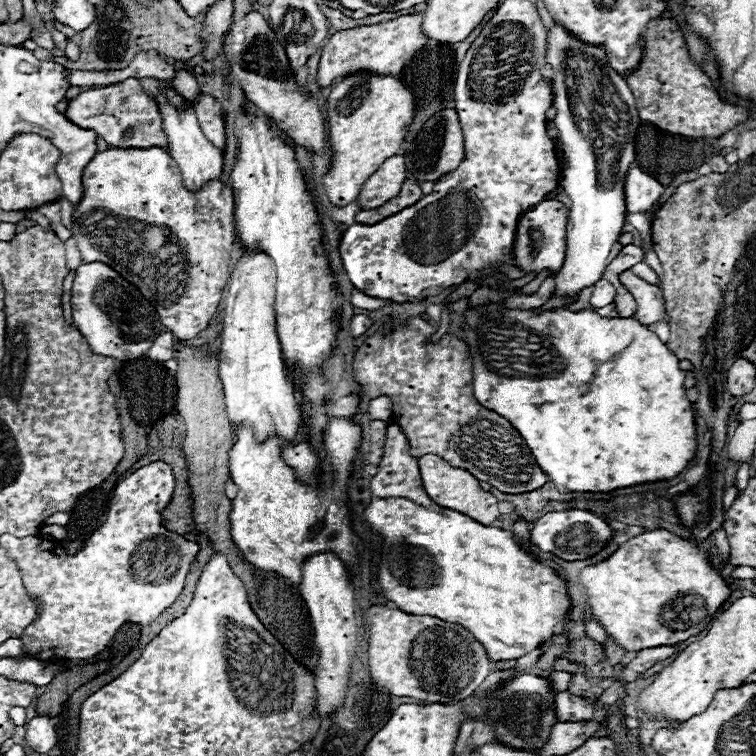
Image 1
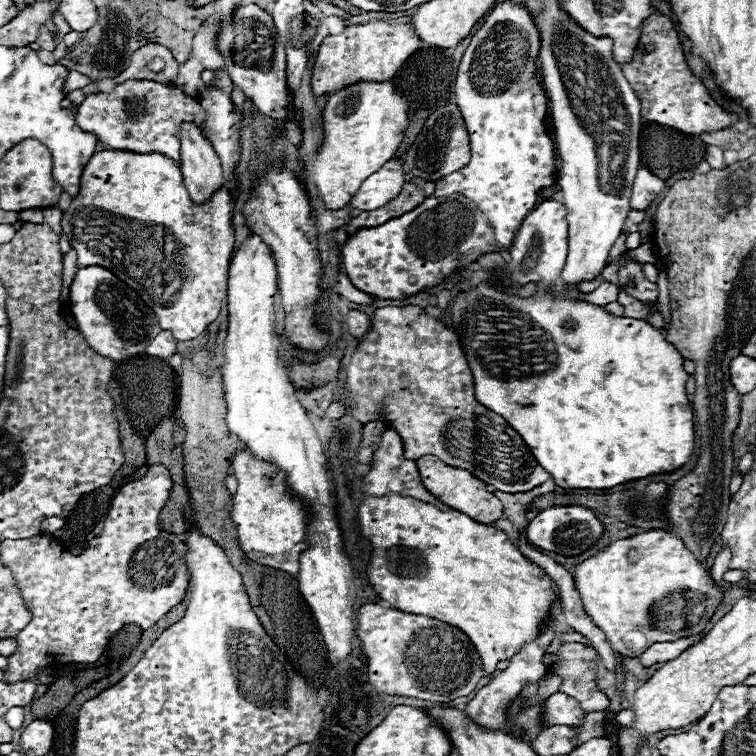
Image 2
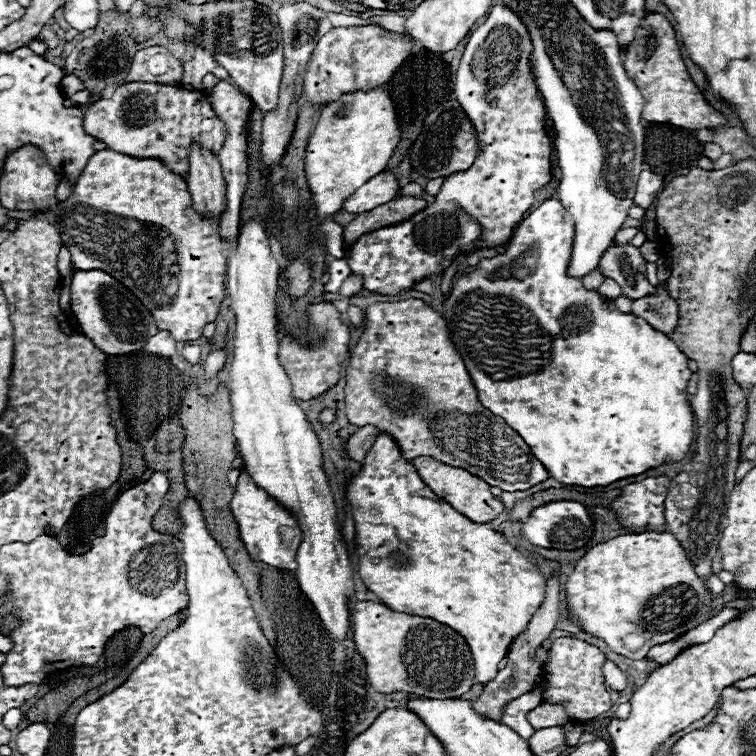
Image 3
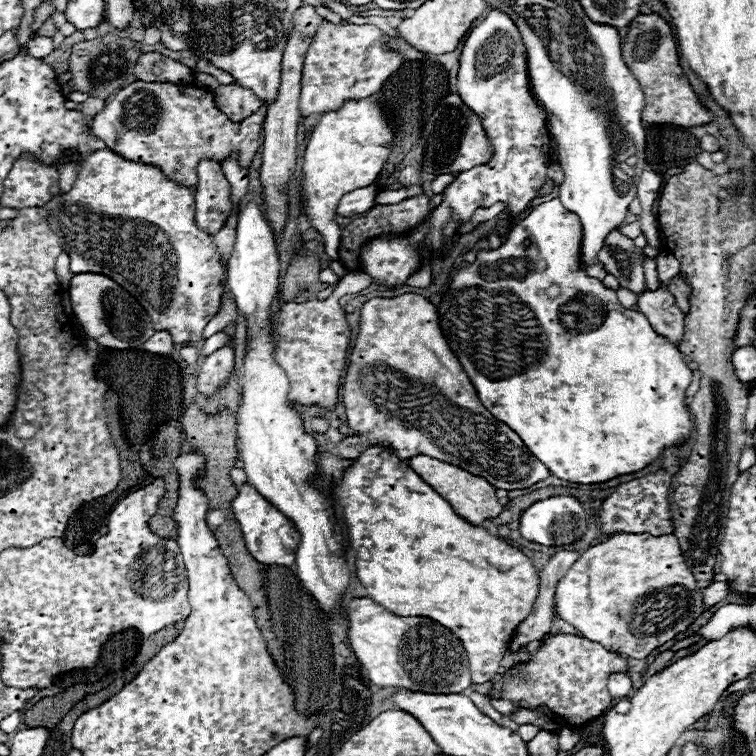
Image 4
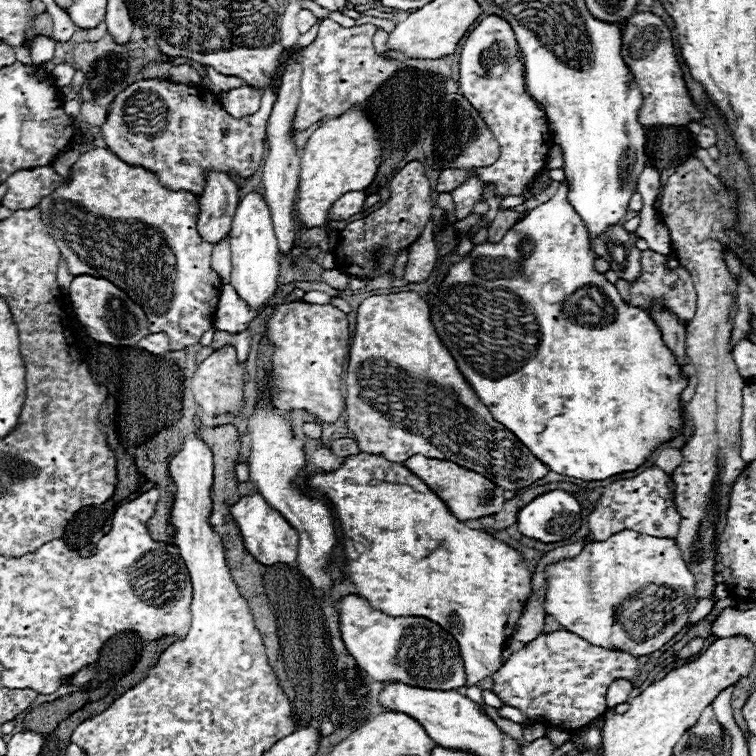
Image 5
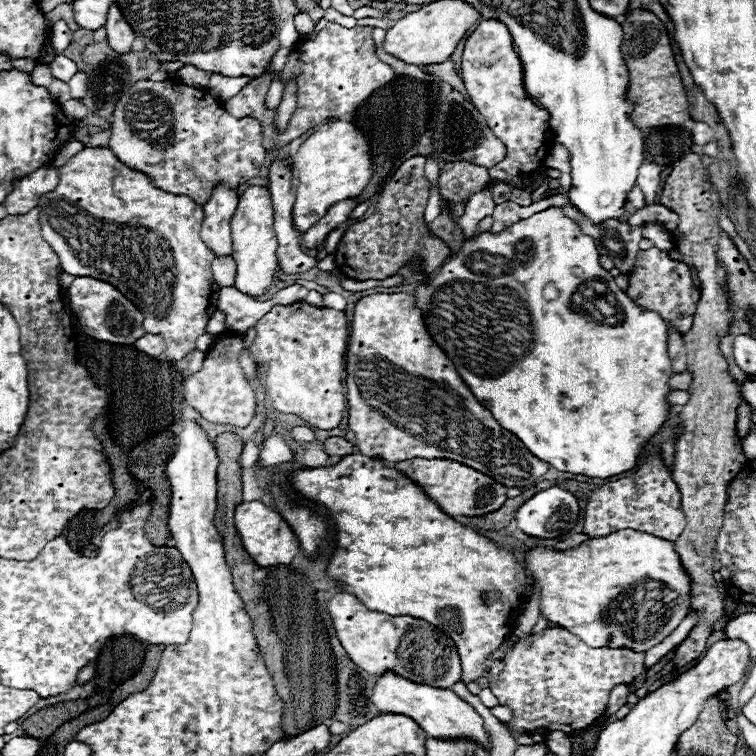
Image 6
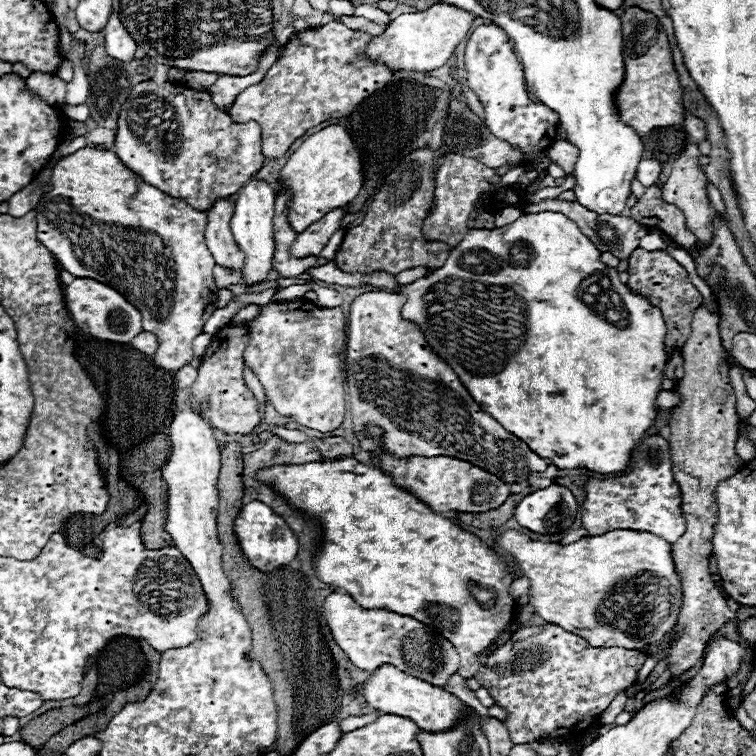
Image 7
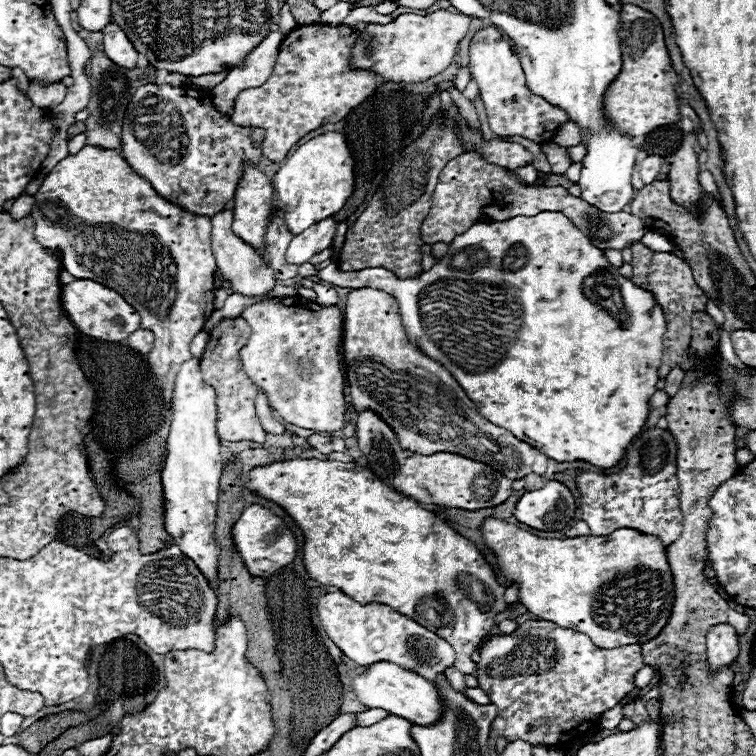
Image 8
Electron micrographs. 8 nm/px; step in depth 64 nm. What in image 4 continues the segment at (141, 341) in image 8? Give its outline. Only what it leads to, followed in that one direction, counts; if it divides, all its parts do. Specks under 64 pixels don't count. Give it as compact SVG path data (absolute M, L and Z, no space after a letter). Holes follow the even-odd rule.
M156 332L142 346L144 346L144 350L154 352L154 354L170 354L174 350L174 342L172 342L168 332Z

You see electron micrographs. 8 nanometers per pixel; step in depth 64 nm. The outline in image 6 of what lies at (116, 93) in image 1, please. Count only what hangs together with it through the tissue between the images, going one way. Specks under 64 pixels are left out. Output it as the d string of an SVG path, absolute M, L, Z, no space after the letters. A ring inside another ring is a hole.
M280 46L280 48L276 50L272 62L270 62L270 68L272 68L274 72L280 72L280 70L284 68L284 64L286 64L286 56L288 56L288 48L282 48L282 46ZM140 80L118 100L112 116L108 148L128 168L152 178L160 190L190 196L200 206L210 200L216 184L222 182L226 188L236 190L246 180L258 176L266 158L266 150L262 148L262 126L256 118L236 120L206 90L190 88L174 80ZM274 80L272 86L270 86L270 92L268 92L268 102L266 102L266 106L268 106L268 108L274 108L274 106L280 104L280 100L282 100L282 84Z

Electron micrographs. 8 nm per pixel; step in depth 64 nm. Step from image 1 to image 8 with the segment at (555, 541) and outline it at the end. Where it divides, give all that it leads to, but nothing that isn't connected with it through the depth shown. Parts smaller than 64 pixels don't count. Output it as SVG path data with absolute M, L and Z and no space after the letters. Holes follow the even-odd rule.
M548 480L542 488L528 490L516 502L514 518L536 530L562 530L576 516L576 500L572 492L556 480Z

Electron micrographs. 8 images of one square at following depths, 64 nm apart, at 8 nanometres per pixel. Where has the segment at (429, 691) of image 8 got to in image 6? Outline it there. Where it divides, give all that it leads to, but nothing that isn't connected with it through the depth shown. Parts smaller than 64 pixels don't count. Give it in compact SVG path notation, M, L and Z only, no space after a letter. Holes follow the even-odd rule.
M384 672L374 684L370 700L380 712L410 716L432 738L470 738L470 740L480 742L486 750L490 750L488 736L484 732L484 720L476 714L476 710L468 702L464 702L452 690L416 684L394 672Z

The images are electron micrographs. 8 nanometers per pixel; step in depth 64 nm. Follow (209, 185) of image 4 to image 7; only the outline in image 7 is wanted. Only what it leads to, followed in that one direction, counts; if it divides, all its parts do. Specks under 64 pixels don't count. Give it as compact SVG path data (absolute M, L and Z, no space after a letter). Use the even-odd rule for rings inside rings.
M218 200L212 210L208 210L208 228L206 228L206 244L216 260L216 264L224 268L232 268L242 272L244 268L244 252L240 252L232 230L230 218L234 212L234 200Z

